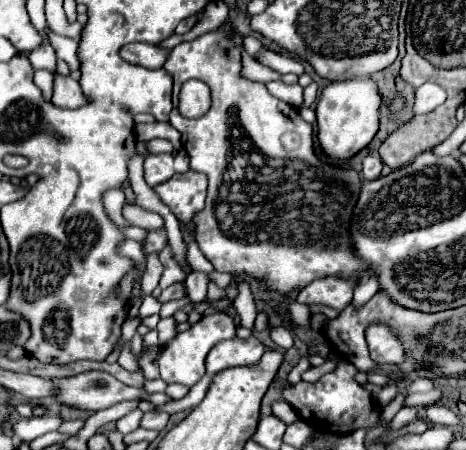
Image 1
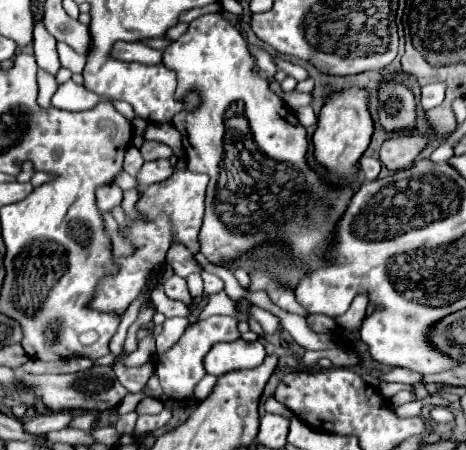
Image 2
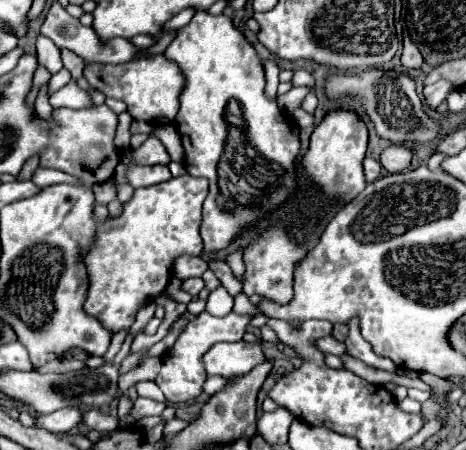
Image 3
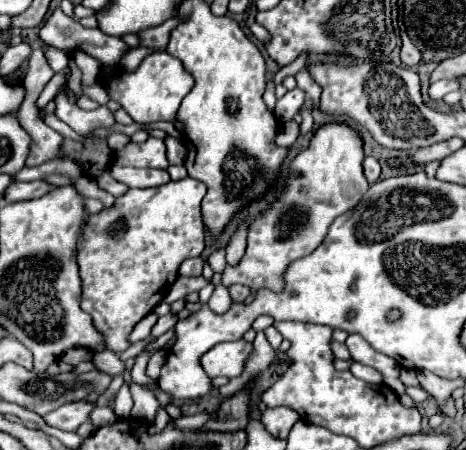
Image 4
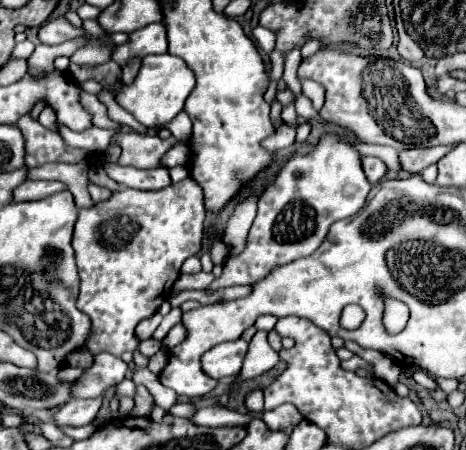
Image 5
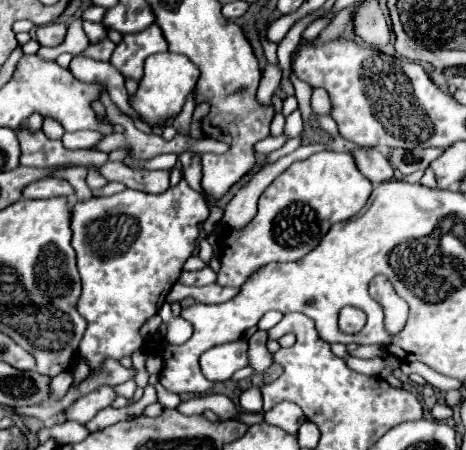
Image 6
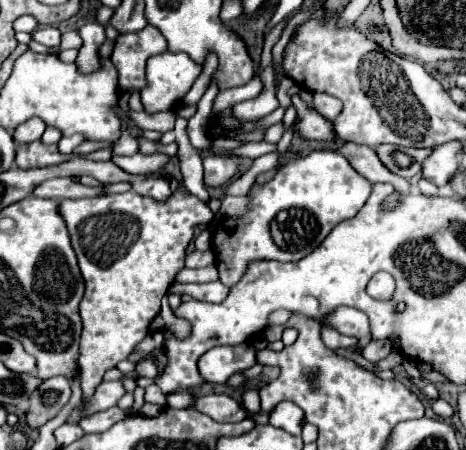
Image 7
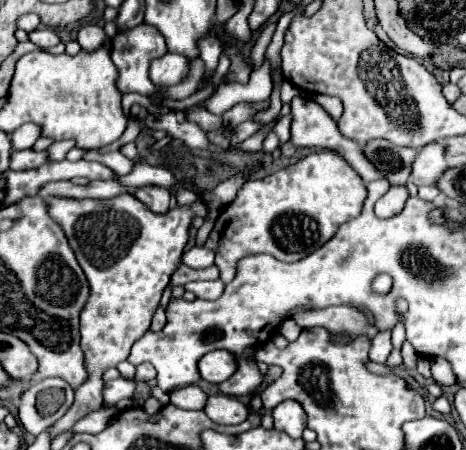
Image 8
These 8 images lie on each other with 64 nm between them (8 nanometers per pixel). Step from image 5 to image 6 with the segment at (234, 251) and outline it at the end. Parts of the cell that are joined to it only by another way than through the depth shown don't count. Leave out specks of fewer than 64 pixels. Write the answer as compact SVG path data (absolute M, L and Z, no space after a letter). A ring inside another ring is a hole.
M322 144L318 146L300 146L298 150L294 150L292 154L288 156L282 156L278 158L274 164L268 164L264 166L252 180L246 188L242 188L232 200L230 204L226 206L224 210L224 218L222 222L230 228L230 230L242 230L250 224L250 220L256 216L256 210L258 210L258 198L260 194L266 190L268 184L272 184L272 180L284 172L292 162L296 160L306 160L308 156L312 156L314 152L320 152L324 150Z

